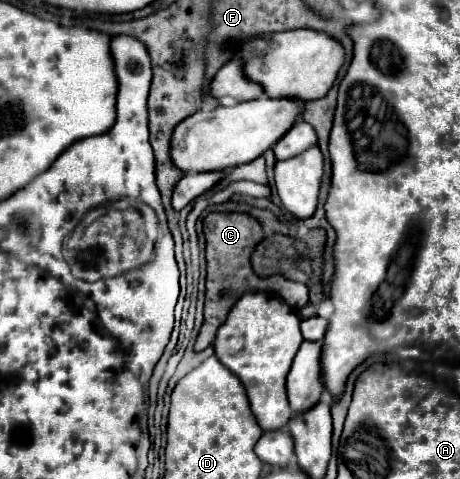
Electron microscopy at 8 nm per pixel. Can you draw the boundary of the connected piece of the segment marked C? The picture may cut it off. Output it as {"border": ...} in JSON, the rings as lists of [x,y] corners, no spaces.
{"border":[[[210,212],[204,218],[204,236],[206,236],[206,262],[208,262],[208,278],[206,278],[206,304],[204,304],[204,324],[200,328],[200,334],[196,338],[194,350],[200,352],[206,346],[210,346],[216,338],[218,328],[224,324],[226,316],[222,316],[222,310],[228,314],[234,302],[242,296],[242,292],[276,292],[282,296],[288,306],[294,310],[300,310],[308,302],[308,288],[302,282],[294,282],[284,278],[282,274],[274,274],[268,278],[260,278],[254,274],[250,266],[250,256],[256,248],[256,244],[264,238],[262,226],[258,220],[250,214],[240,212]]]}

